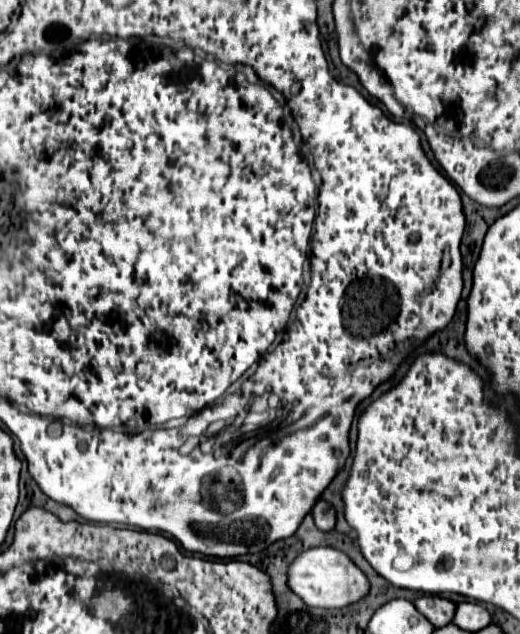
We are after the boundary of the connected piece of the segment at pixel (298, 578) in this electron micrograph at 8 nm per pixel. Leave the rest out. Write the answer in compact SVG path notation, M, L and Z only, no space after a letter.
M314 547L314 549L300 553L296 557L296 561L290 565L288 583L290 583L290 589L296 591L296 595L304 599L306 605L322 607L322 609L348 607L348 605L364 599L364 595L368 595L368 587L370 587L364 571L360 571L346 553L332 549L332 547Z

